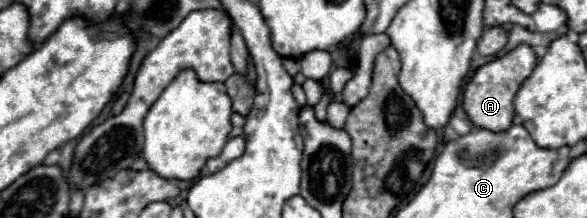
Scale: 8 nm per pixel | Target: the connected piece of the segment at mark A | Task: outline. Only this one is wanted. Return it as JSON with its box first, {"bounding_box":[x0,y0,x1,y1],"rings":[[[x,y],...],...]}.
{"bounding_box":[462,44,536,132],"rings":[[[520,44],[514,50],[510,50],[508,54],[490,60],[488,64],[480,66],[474,76],[468,80],[464,94],[462,94],[462,108],[468,114],[468,118],[472,120],[474,126],[490,130],[490,132],[504,132],[512,126],[512,118],[514,118],[514,106],[512,106],[512,98],[516,94],[516,90],[522,86],[522,82],[532,74],[534,66],[536,66],[536,56],[532,52],[532,48],[528,44]]]}

